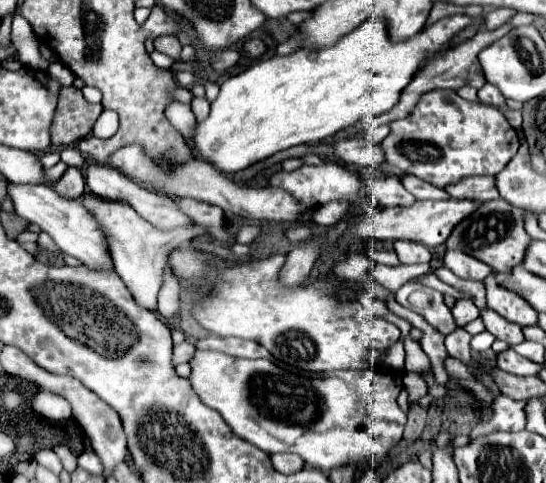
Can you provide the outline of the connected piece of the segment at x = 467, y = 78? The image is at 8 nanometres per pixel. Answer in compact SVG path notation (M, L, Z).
M508 24L500 26L500 28L494 30L494 32L480 30L472 40L466 40L466 42L454 46L454 48L448 48L444 54L436 54L434 58L430 56L430 58L426 60L426 64L420 66L418 72L412 76L412 82L402 90L400 100L398 100L398 104L394 106L394 110L390 110L390 112L386 112L386 114L382 114L382 116L378 118L380 124L390 124L392 120L398 120L398 118L408 116L410 110L414 108L414 104L418 102L418 98L420 98L424 92L430 92L430 90L458 90L460 86L466 86L466 84L468 84L468 86L474 86L474 88L482 88L482 86L486 84L486 80L484 80L482 68L480 68L480 64L478 64L478 52L480 52L482 48L490 46L490 42L498 40L502 34L506 34L506 30L510 30Z

